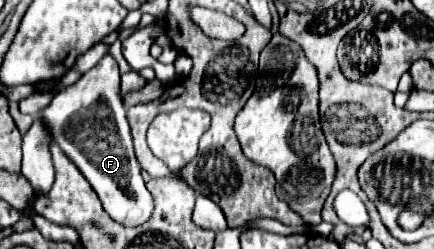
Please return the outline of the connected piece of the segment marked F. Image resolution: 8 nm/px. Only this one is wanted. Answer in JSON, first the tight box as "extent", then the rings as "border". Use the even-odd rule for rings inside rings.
{"extent":[39,53,153,227],"border":[[[111,53],[103,55],[103,59],[81,75],[75,85],[61,89],[39,115],[47,123],[55,143],[99,195],[111,219],[125,227],[137,227],[151,219],[153,197],[145,187],[141,167],[133,153],[131,131],[119,97],[119,65]]]}

